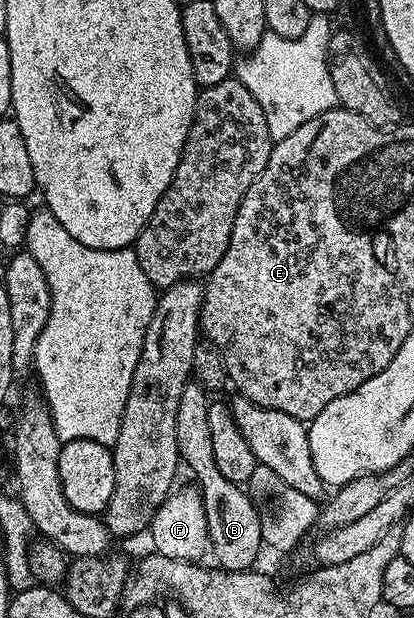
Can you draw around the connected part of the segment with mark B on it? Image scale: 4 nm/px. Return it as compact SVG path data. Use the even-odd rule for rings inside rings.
M191 379L184 387L184 392L180 395L180 402L176 413L176 443L179 460L183 462L196 475L197 488L202 495L203 507L206 511L207 531L209 532L209 548L211 556L215 557L215 564L226 572L240 573L251 570L259 555L260 549L264 547L262 522L257 507L246 493L243 486L232 483L225 479L213 458L212 431L209 430L210 397L208 391L203 388L198 381Z

